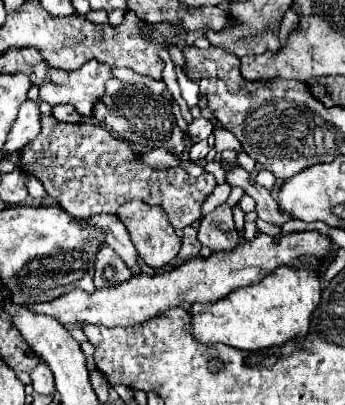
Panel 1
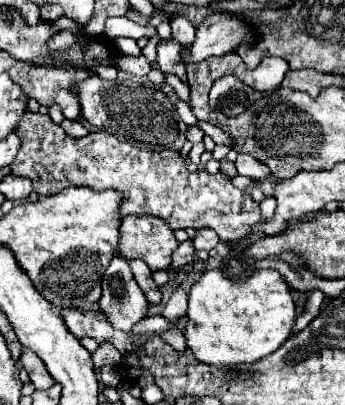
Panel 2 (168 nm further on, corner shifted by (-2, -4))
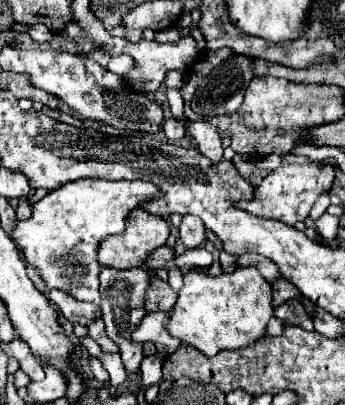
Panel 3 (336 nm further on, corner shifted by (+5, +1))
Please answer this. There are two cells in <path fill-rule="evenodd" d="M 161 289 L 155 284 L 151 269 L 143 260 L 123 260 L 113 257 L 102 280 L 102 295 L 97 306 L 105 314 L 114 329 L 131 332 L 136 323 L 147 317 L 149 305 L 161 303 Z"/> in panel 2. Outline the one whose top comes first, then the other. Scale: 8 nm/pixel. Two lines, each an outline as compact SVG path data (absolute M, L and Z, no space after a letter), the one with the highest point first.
M118 256L113 257L103 276L102 295L97 309L105 314L107 321L114 329L127 333L131 332L136 323L147 317L149 305L147 296L135 281L128 260L123 260L122 257Z
M143 260L128 261L131 266L135 281L139 284L139 288L147 296L147 302L150 305L159 305L161 303L161 289L155 284L152 277L151 269L144 263Z

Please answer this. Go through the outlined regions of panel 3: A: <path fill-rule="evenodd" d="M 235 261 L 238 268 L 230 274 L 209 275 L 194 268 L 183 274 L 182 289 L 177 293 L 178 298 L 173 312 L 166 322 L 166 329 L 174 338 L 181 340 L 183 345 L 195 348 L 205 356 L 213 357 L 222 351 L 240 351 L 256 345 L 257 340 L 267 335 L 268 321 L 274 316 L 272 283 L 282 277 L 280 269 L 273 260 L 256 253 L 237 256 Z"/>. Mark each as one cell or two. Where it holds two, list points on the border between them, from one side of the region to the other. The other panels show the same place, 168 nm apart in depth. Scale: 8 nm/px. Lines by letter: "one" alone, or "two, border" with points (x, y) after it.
A: two, border (238, 267), (240, 265), (253, 265), (271, 283)

